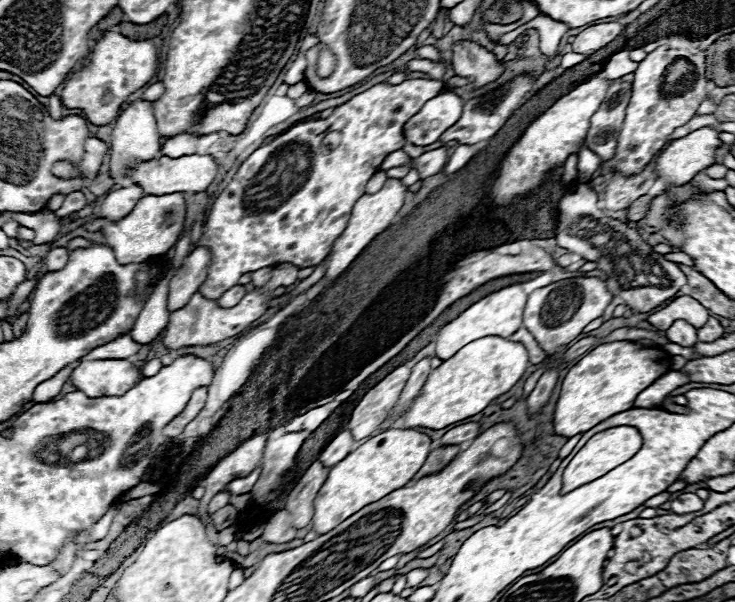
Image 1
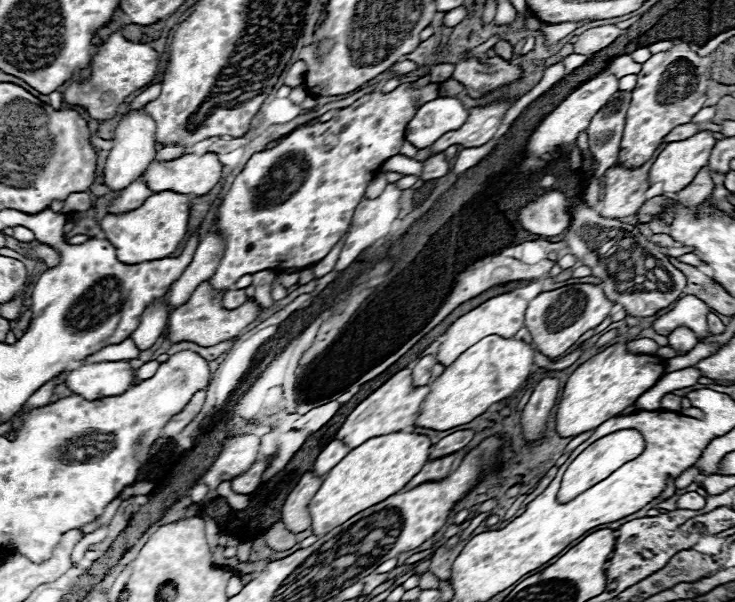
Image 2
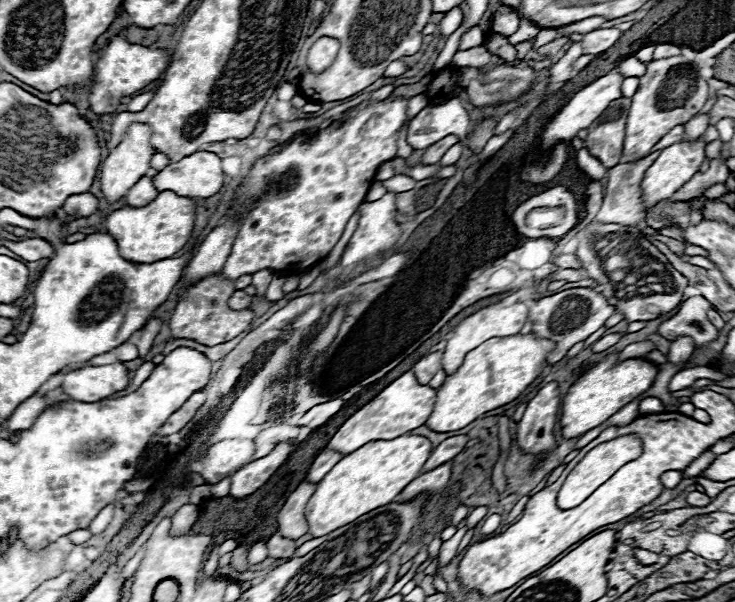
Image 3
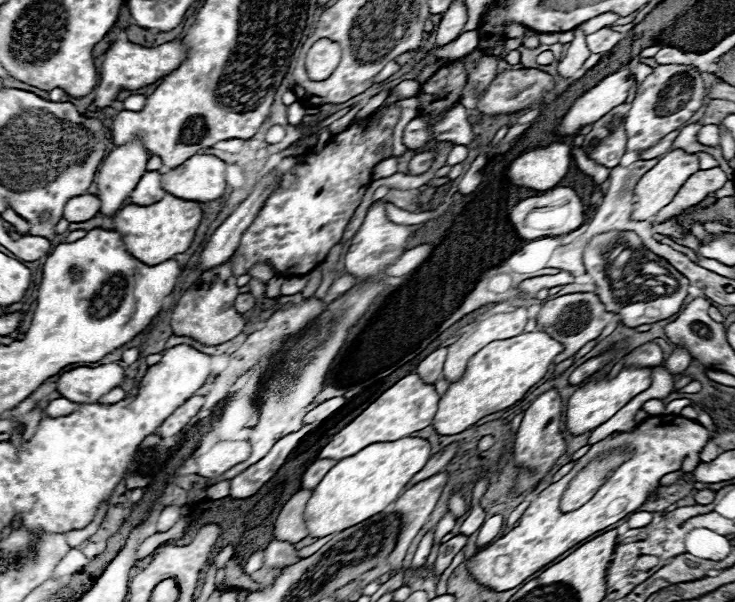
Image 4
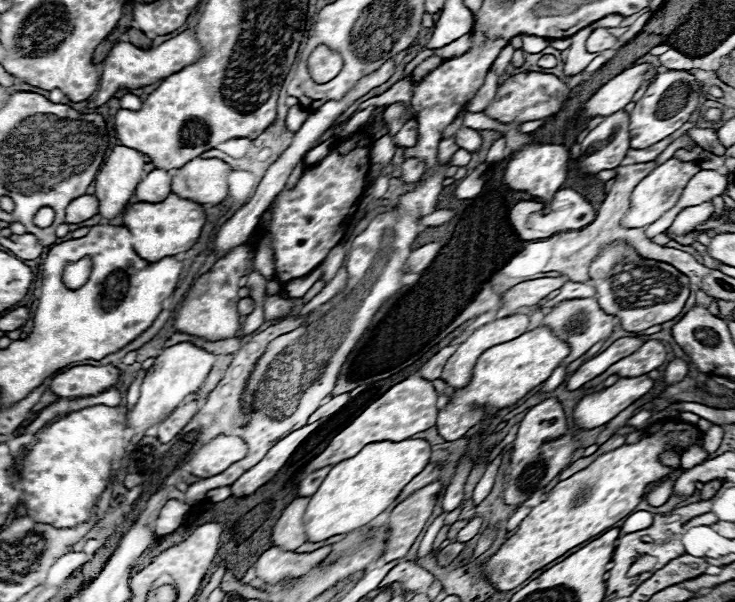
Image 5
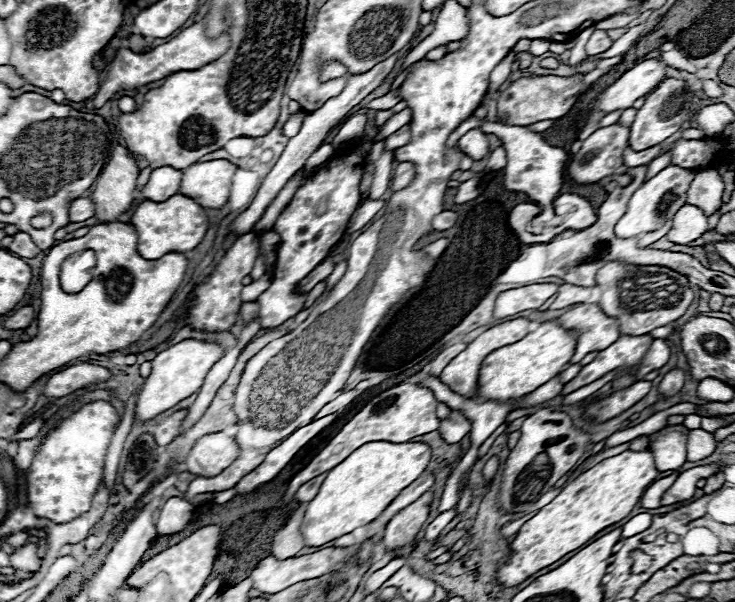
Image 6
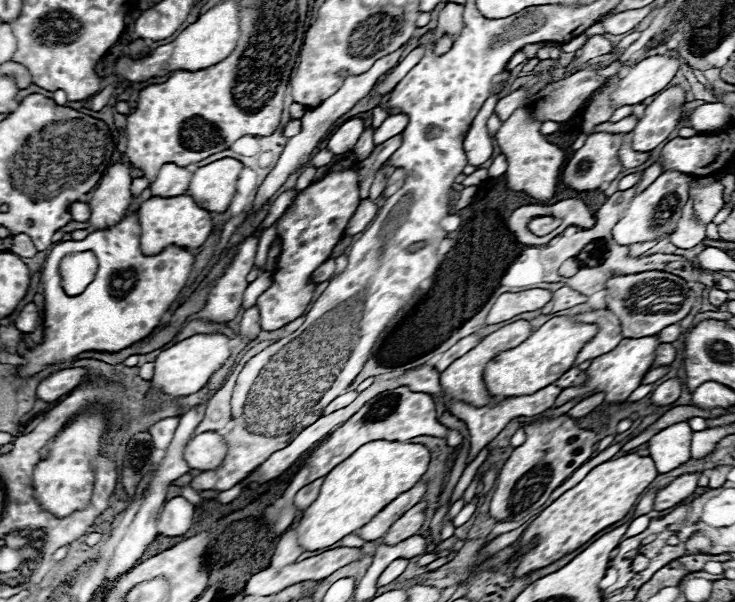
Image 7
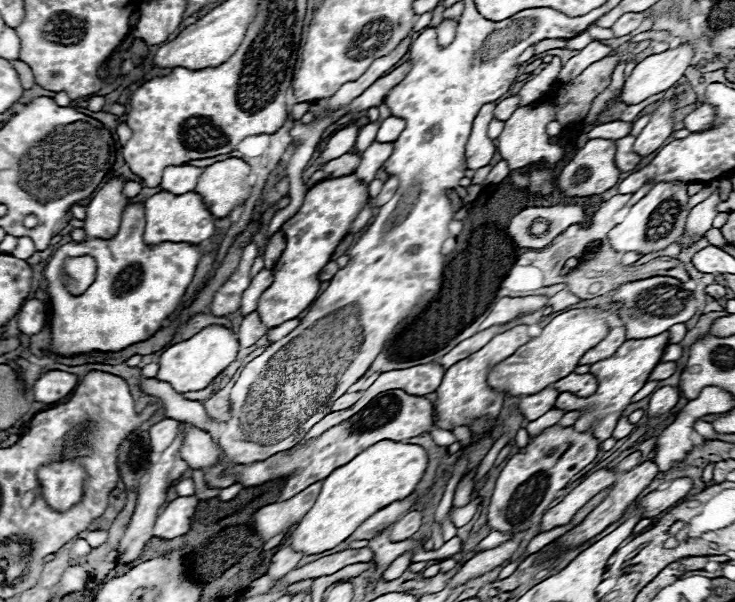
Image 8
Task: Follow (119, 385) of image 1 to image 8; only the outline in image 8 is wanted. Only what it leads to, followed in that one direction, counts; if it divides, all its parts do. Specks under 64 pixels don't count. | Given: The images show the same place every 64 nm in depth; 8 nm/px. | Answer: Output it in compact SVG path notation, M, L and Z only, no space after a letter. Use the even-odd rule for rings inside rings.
M50 370L46 374L42 374L36 382L34 382L34 400L42 402L42 404L56 404L62 398L66 398L74 388L78 386L78 378L62 372L62 370Z

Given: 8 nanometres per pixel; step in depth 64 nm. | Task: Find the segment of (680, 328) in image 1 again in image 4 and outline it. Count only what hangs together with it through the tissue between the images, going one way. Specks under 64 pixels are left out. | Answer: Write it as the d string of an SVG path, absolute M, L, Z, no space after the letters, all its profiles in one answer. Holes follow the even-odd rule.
M678 346L678 350L674 350L670 354L670 358L664 362L664 366L672 376L680 376L686 372L690 362L692 362L692 356L688 354L688 350L684 346Z

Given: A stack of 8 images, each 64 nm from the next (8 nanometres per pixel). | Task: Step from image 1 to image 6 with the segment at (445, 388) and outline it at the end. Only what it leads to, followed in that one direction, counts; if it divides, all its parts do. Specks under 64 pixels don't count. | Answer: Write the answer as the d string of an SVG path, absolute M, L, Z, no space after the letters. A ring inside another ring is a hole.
M548 320L548 322L540 324L528 336L518 340L516 344L498 348L496 352L488 354L480 368L476 398L506 402L506 400L516 400L516 398L522 398L522 396L534 392L536 388L550 382L554 376L558 376L564 370L564 366L574 356L578 336L580 336L580 332L566 330L556 320ZM452 412L450 420L440 422L440 436L448 444L458 444L468 432L470 432L470 422L460 412Z

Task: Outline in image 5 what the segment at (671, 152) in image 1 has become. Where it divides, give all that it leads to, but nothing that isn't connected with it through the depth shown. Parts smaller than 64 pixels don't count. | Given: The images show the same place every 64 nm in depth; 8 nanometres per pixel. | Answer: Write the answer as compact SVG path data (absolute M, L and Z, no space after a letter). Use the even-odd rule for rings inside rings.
M670 158L666 164L658 166L656 170L652 170L652 174L648 174L632 192L630 198L630 210L622 220L624 228L646 228L650 224L654 224L662 214L666 214L670 208L676 206L676 202L682 196L682 190L686 188L688 180L700 172L700 166L696 162L680 162L676 158Z

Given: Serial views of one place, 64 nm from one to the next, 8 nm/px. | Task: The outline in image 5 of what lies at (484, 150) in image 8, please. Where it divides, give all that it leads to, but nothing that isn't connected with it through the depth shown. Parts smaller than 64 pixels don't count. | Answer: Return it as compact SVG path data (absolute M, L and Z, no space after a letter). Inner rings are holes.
M454 120L446 130L444 134L450 134L450 136L456 136L456 144L468 152L478 152L482 148L482 136L478 130L472 130L472 128L462 128L458 124L458 120Z

